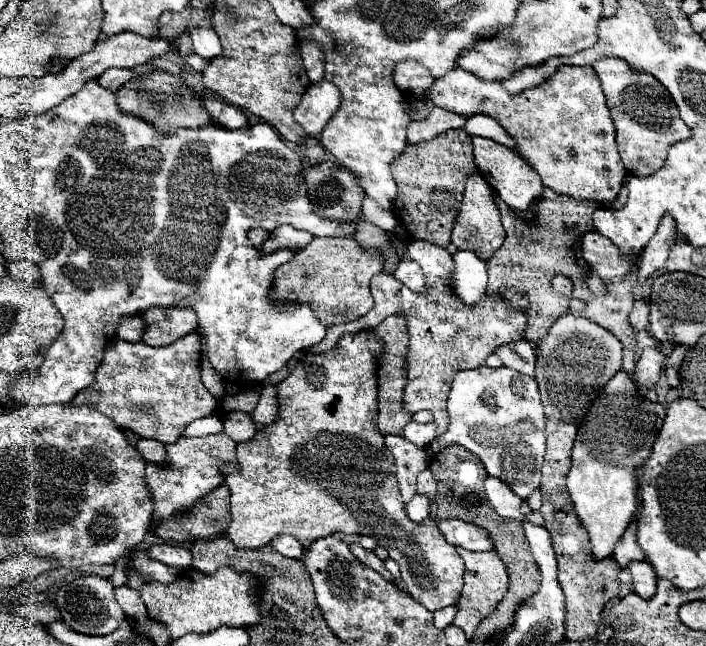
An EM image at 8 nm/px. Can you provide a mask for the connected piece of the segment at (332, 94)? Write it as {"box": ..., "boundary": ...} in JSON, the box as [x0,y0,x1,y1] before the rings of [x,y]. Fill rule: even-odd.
{"box":[293,81,340,136],"boundary":[[[328,81],[308,87],[302,101],[293,111],[295,121],[310,136],[320,134],[326,121],[334,115],[340,105],[340,91]],[[312,121],[312,125],[310,125]]]}

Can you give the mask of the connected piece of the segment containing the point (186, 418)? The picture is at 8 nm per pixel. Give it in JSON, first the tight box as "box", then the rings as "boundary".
{"box":[72,333,220,443],"boundary":[[[188,333],[172,345],[158,349],[144,341],[130,343],[112,339],[96,369],[94,385],[82,389],[72,399],[72,405],[98,409],[120,429],[130,429],[138,437],[174,443],[190,421],[220,409],[220,401],[200,381],[200,349],[202,345],[196,333]]]}

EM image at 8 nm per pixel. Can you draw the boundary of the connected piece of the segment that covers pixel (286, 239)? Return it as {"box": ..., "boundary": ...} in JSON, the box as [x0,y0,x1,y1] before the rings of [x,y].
{"box":[260,225,314,253],"boundary":[[[284,225],[284,227],[278,227],[278,229],[272,231],[270,239],[264,243],[264,247],[260,251],[262,253],[274,253],[278,249],[292,249],[292,251],[296,251],[296,249],[306,247],[312,239],[314,237],[310,233],[298,231],[298,229],[290,227],[290,225]]]}

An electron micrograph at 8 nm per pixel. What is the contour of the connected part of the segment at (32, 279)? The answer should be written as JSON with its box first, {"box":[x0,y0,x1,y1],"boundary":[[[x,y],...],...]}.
{"box":[6,259,40,285],"boundary":[[[22,259],[22,261],[12,261],[12,263],[8,263],[6,269],[8,269],[10,277],[14,277],[14,279],[40,285],[40,271],[38,271],[38,265],[36,265],[36,263],[30,263],[30,261]]]}

